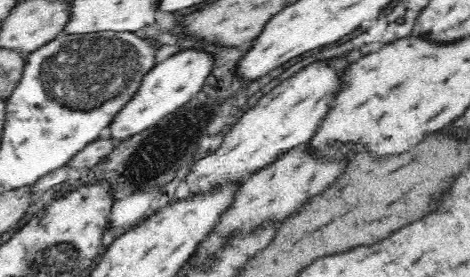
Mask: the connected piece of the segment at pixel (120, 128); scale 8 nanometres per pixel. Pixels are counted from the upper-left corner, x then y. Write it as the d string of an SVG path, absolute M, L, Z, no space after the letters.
M203 50L177 52L163 60L161 64L153 66L147 74L143 75L141 85L137 87L135 95L113 115L113 119L109 121L101 138L115 140L115 143L122 142L145 131L145 129L149 129L165 115L177 111L181 105L191 101L201 91L205 79L211 73L211 67L213 67L213 56Z

